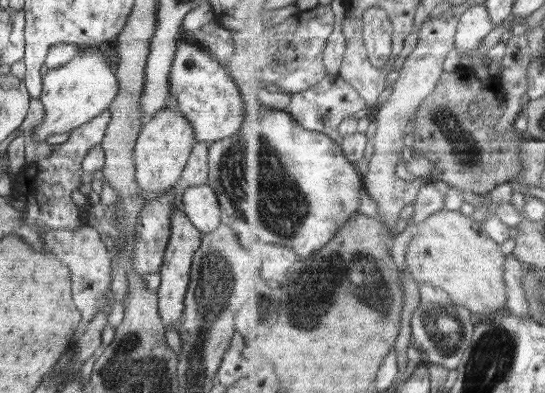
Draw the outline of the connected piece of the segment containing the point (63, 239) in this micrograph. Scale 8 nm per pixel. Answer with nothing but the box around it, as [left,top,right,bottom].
[43,225,111,322]

